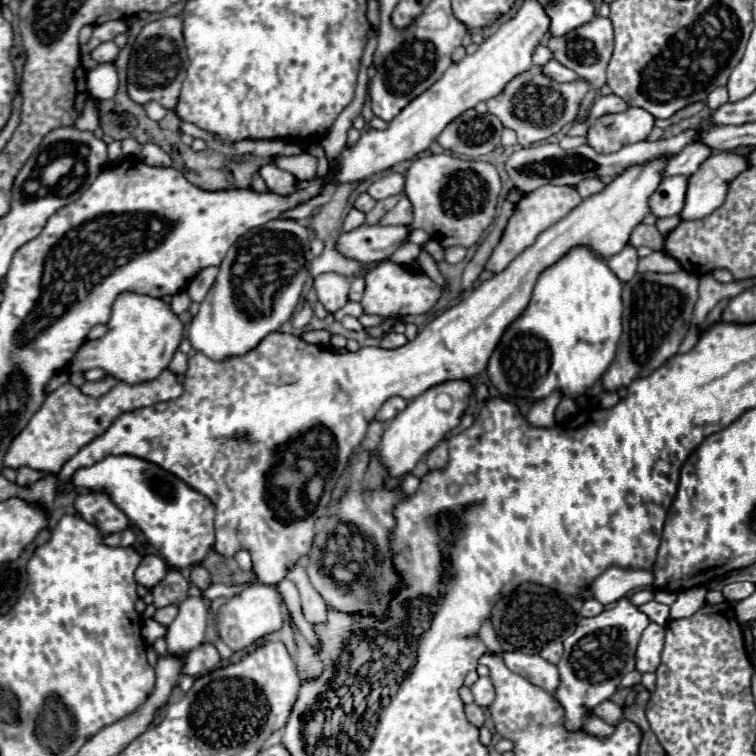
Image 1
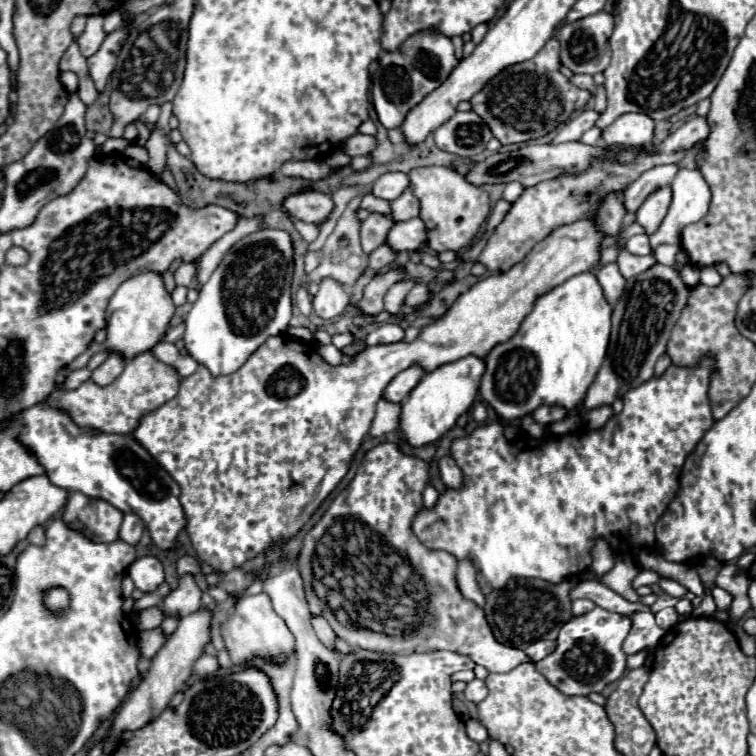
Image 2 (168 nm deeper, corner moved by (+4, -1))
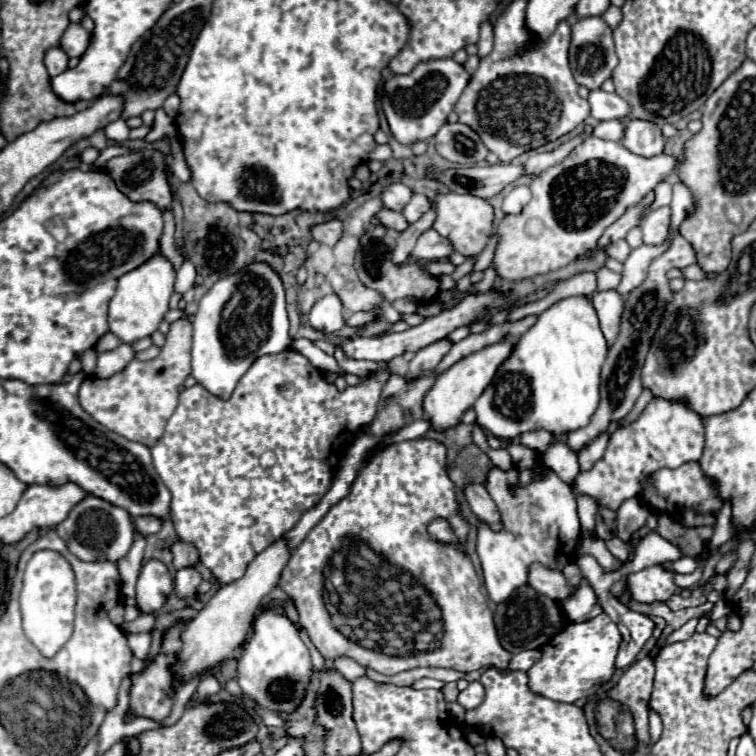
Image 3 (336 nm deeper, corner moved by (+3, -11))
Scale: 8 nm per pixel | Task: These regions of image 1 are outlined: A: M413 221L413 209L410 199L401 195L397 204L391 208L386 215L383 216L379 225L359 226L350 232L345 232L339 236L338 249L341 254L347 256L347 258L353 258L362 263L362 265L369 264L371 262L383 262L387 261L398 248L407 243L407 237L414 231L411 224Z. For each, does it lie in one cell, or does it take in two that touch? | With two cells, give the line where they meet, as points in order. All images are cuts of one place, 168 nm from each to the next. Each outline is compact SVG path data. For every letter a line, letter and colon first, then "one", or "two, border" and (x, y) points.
A: two, border (379, 225), (395, 225), (410, 225)

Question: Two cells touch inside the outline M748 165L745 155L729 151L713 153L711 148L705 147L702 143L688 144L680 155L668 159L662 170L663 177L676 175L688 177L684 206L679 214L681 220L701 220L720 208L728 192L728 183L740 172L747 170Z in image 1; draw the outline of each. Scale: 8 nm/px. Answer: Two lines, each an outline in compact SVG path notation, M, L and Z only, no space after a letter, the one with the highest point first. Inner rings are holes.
M688 144L688 147L684 147L684 151L680 152L680 155L668 159L668 162L664 165L664 170L662 170L663 177L676 175L689 177L712 153L713 150L705 147L705 144Z
M729 151L712 153L708 159L700 164L698 170L688 177L684 206L679 214L681 220L701 220L720 208L728 192L728 183L734 180L740 172L747 170L748 165L745 155Z

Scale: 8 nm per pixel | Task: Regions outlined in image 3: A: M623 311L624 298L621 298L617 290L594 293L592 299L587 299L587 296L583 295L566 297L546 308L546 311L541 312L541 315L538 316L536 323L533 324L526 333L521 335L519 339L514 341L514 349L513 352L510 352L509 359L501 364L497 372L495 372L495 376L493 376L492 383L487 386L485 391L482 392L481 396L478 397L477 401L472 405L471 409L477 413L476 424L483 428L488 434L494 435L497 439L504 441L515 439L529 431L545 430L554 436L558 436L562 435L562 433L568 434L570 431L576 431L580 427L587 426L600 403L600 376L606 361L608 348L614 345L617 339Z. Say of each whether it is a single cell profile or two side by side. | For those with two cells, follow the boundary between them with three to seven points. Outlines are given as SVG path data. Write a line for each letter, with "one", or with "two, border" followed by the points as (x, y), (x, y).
A: two, border (590, 299), (598, 319), (598, 325), (608, 347)

